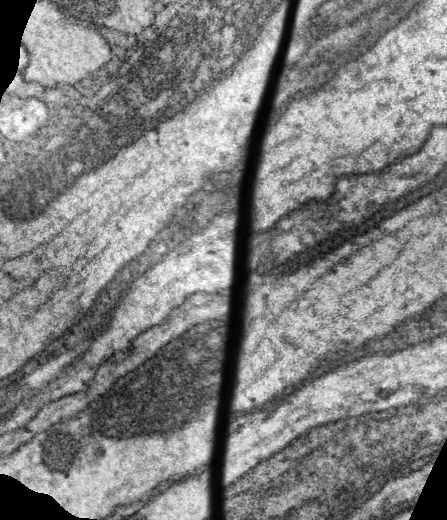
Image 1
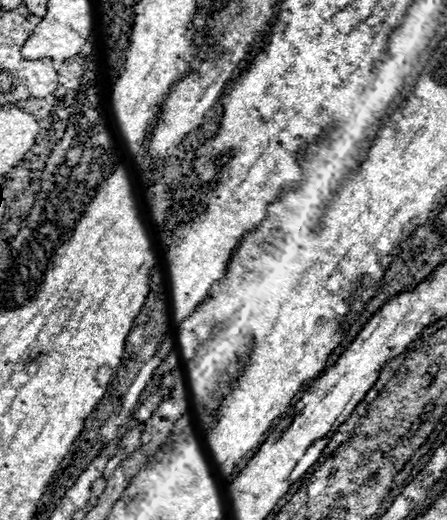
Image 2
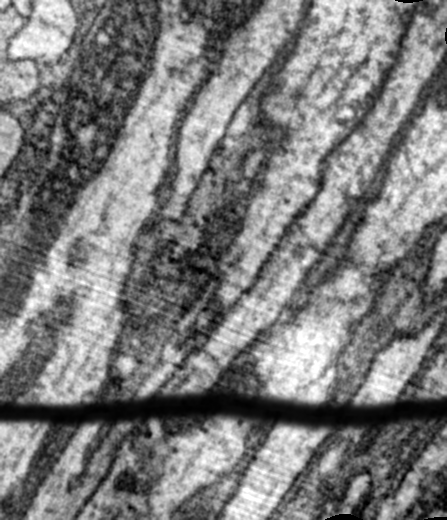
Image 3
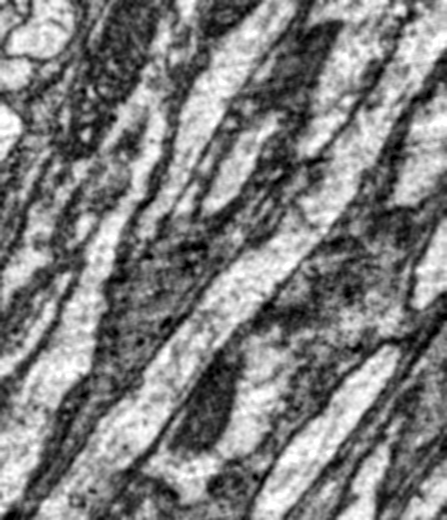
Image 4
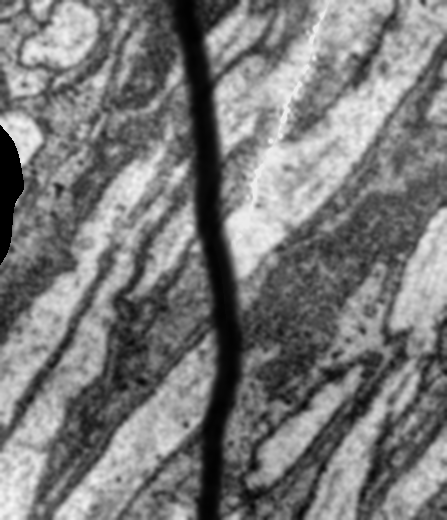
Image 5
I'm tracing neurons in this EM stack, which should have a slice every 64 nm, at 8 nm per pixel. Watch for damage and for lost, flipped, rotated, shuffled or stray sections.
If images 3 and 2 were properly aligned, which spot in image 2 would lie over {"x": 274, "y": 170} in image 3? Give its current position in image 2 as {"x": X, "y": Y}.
{"x": 244, "y": 168}

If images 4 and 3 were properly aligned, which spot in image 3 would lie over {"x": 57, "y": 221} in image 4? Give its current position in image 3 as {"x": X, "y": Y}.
{"x": 58, "y": 242}

